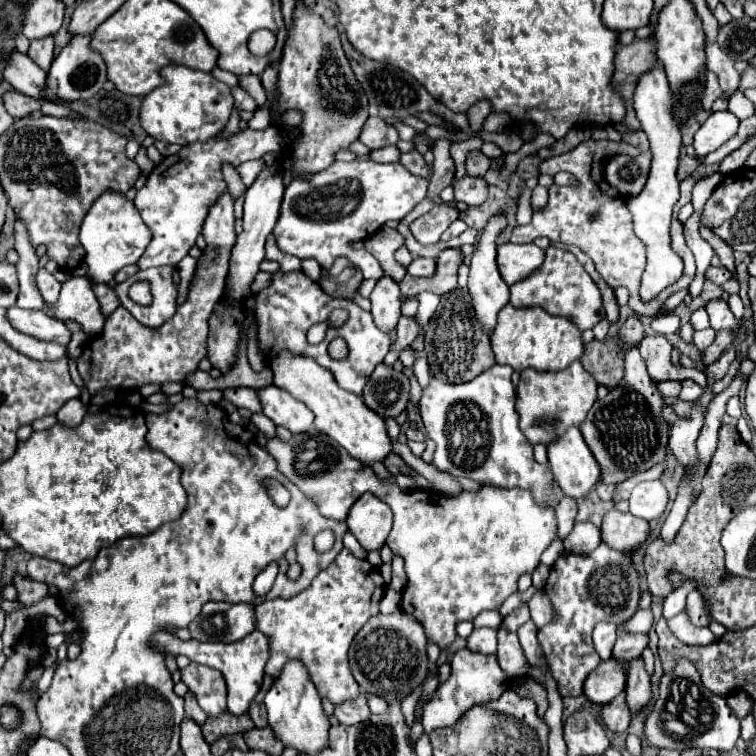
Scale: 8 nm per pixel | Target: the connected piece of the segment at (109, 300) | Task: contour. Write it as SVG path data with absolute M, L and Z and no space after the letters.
M94 284L92 288L94 288L94 294L96 294L96 298L98 298L100 306L102 306L102 312L106 316L120 306L120 300L118 300L118 296L116 296L112 286L108 286L108 284Z

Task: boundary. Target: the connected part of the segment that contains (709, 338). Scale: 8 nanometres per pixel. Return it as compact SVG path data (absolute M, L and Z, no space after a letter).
M712 328L702 330L702 332L694 332L694 344L696 344L696 348L704 352L706 348L710 348L710 346L712 346L714 336L716 336L716 332L714 332Z

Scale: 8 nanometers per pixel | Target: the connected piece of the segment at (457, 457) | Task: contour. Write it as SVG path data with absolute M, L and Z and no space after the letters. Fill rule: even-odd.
M494 364L466 384L430 380L428 388L422 390L420 416L428 438L436 442L434 466L480 484L528 490L538 504L550 503L557 507L559 502L554 500L552 492L552 472L534 460L532 444L518 428L518 414L514 410L516 392L510 380L512 372L510 366ZM482 448L488 448L484 462Z

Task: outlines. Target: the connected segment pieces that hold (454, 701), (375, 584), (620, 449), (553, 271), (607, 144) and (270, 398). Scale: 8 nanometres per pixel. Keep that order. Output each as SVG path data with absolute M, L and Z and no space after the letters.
M468 648L458 650L456 656L452 658L450 678L438 686L438 690L430 696L430 700L424 706L424 714L422 714L424 734L428 736L436 728L448 728L448 726L456 724L456 720L464 712L468 712L468 708L472 708L476 704L486 704L490 700L496 700L508 686L510 686L510 680L500 670L496 656L476 654L476 652L470 652Z
M342 548L334 562L324 568L298 596L258 604L256 628L270 636L270 660L266 664L266 674L276 680L290 660L300 660L306 666L310 680L316 684L320 698L328 698L336 706L360 696L360 686L350 672L348 648L368 618L380 614L384 590L386 584L380 570L368 560L356 558L348 548Z
M638 348L624 352L624 378L608 392L606 398L596 400L586 420L580 424L580 432L594 452L600 464L600 480L604 484L618 484L636 472L646 472L652 466L664 462L668 444L668 424L662 420L662 396L656 384L646 372L646 364L640 358Z
M554 246L546 250L546 260L534 274L510 286L510 294L512 294L510 304L514 308L540 306L548 314L556 314L572 320L580 330L590 330L594 328L594 324L598 324L604 318L604 304L598 286L592 282L588 272L570 252L558 250Z
M586 140L582 144L578 144L576 148L572 148L570 152L562 154L562 156L554 156L542 162L540 172L542 174L556 174L560 170L572 172L578 180L576 187L560 187L552 185L548 191L548 204L544 210L534 212L532 222L528 226L516 226L512 232L510 242L514 244L528 244L538 236L546 236L552 242L562 242L562 244L574 244L578 246L582 252L590 254L590 258L594 260L596 270L600 272L600 276L606 280L606 284L610 284L612 288L618 286L626 286L630 290L630 308L640 314L640 316L656 316L660 314L662 304L672 294L684 290L690 286L690 282L696 276L696 262L694 262L694 254L690 252L690 248L684 242L682 236L682 224L678 220L678 212L684 204L688 204L692 200L692 186L696 184L694 176L688 176L686 180L680 182L680 200L674 206L674 216L672 216L672 250L682 256L684 260L684 274L679 280L658 294L656 298L648 303L640 300L640 278L644 272L644 244L640 240L636 240L634 230L632 230L632 216L626 208L626 202L622 200L622 196L618 194L618 190L614 190L602 176L602 162L606 156L610 154L630 154L630 152L640 152L638 148L624 144L624 142L610 142L610 140Z
M266 386L258 390L260 402L262 402L262 412L276 424L288 428L292 434L302 434L308 432L312 424L312 412L298 400L294 400L288 392L276 388L276 386Z

